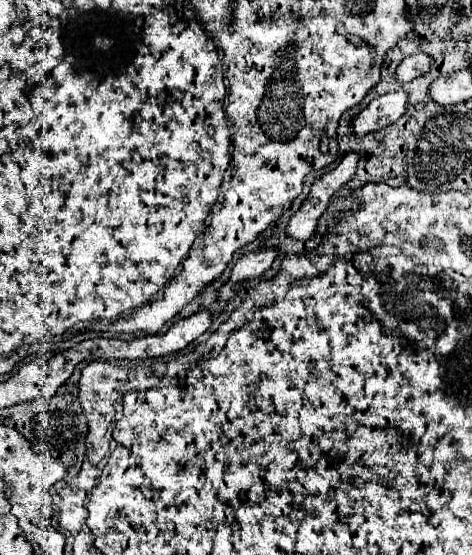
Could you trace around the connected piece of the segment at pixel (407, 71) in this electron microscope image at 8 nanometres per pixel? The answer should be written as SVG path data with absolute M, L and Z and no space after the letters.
M429 54L409 56L409 58L405 58L405 60L399 64L395 78L397 78L401 84L411 82L413 78L417 78L417 76L421 76L421 74L427 74L427 72L431 70L433 62L435 62L435 60L433 60Z

